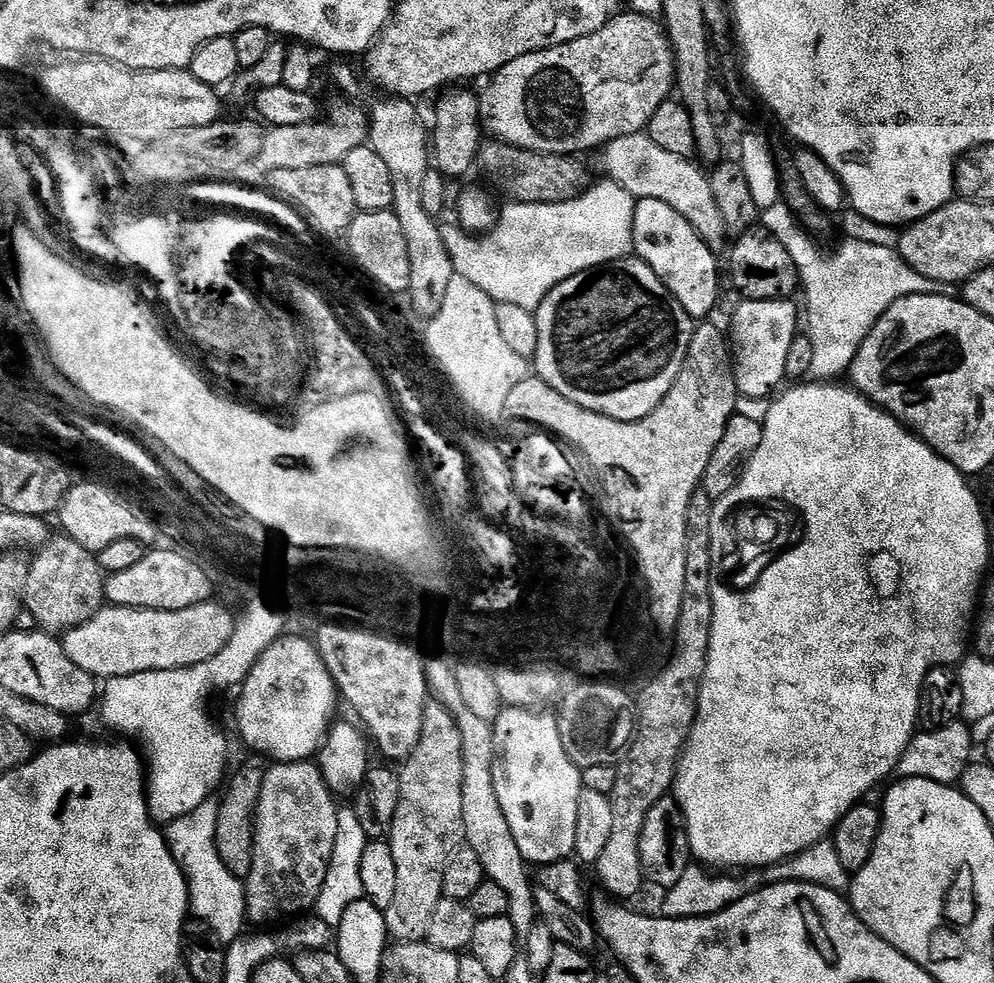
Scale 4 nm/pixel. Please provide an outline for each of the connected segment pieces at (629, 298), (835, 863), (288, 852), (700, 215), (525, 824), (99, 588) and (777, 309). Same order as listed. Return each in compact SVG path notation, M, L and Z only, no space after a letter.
M639 258L611 260L609 264L601 264L600 267L590 272L579 272L574 274L574 278L566 278L566 282L554 286L554 290L546 294L546 298L540 303L534 315L538 322L538 350L534 357L535 375L549 383L550 386L554 386L554 390L558 390L562 398L570 398L570 402L578 402L578 406L586 410L594 410L598 414L622 422L634 422L646 418L660 405L662 398L666 398L670 386L674 386L674 382L680 376L686 350L690 350L690 338L697 326L697 321L693 320L690 314L686 314L686 310L682 310L682 306L672 297L670 290L666 290L662 278L658 278L658 274L650 270L647 262Z
M825 838L802 850L796 856L788 860L782 860L778 864L771 864L763 870L752 870L747 874L725 874L720 870L713 870L699 862L692 862L683 871L682 878L674 883L674 886L663 893L664 901L658 908L659 915L675 920L686 918L702 918L713 916L722 910L726 910L734 902L751 896L752 893L760 891L765 885L770 884L813 884L822 886L826 890L834 890L841 894L847 893L850 888L850 874L846 866L834 850L831 839Z
M299 760L289 764L276 762L271 767L265 771L262 794L258 798L254 866L244 886L246 920L249 925L260 924L256 926L272 926L275 920L300 918L315 909L334 854L334 842L338 838L338 800L326 786L319 763Z
M644 132L630 134L626 138L614 138L599 149L598 156L600 168L607 179L622 186L637 200L666 202L666 206L678 210L678 214L682 214L682 218L694 226L694 230L708 243L709 248L720 250L723 246L726 233L722 213L718 210L718 202L714 202L711 179L699 163L678 158L678 154L662 150L662 146L657 146Z
M505 707L500 716L494 721L496 733L496 763L492 765L494 770L494 790L498 794L498 803L502 806L502 814L506 814L506 822L510 822L510 830L514 834L514 842L518 842L518 850L522 850L522 858L532 866L553 864L559 860L569 859L575 853L574 833L578 830L578 798L582 791L580 783L581 769L577 768L566 754L566 746L562 746L562 734L558 730L558 719L552 716L548 710L533 710L531 708Z
M57 534L31 557L23 607L38 622L41 632L63 634L90 622L105 607L104 581L97 553L78 546L70 537Z
M788 298L776 300L745 299L741 302L742 304L732 316L730 326L728 325L736 390L741 396L767 399L771 395L769 393L785 379L787 351L790 350L790 343L793 342L793 338L798 335L800 310Z

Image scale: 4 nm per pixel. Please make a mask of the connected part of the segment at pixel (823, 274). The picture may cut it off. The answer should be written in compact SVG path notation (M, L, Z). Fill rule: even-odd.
M783 202L769 204L759 213L759 223L786 248L797 268L799 287L804 288L803 311L808 311L806 334L814 342L814 358L808 376L816 382L832 382L851 369L854 358L866 342L870 330L898 302L907 296L951 296L958 292L957 285L934 282L926 274L918 274L900 257L896 248L878 246L874 250L876 265L868 261L869 249L856 240L841 239L837 248L827 252L815 244L803 224Z

